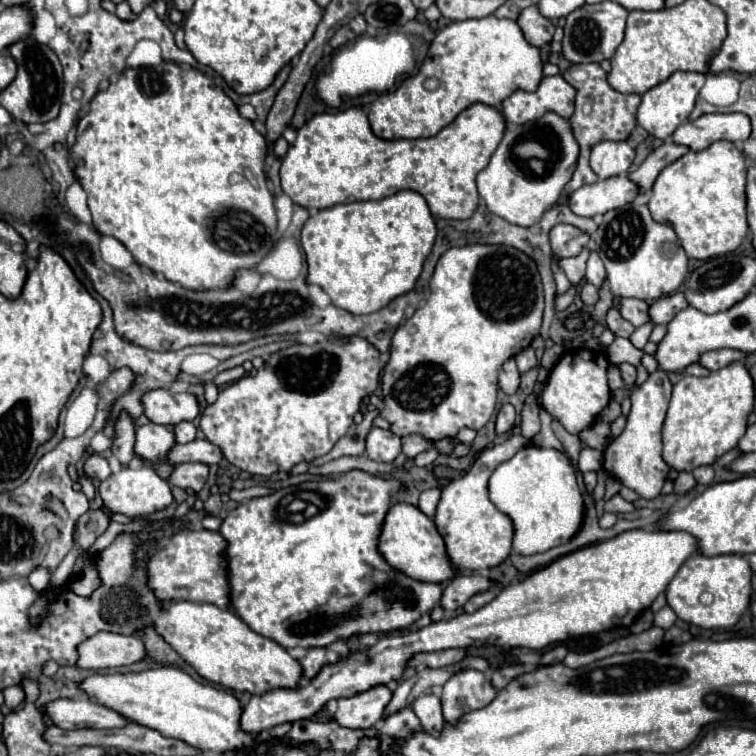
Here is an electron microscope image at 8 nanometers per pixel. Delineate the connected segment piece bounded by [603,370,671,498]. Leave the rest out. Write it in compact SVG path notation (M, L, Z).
M655 370L649 374L649 380L641 384L631 394L631 412L627 416L627 426L621 436L617 436L607 448L605 448L605 460L603 468L609 474L615 474L621 484L635 490L641 498L655 498L661 494L661 488L667 480L669 466L661 458L661 428L667 414L667 404L671 398L671 380L663 370Z

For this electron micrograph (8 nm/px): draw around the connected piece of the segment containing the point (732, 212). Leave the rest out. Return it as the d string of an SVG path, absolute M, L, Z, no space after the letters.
M719 140L699 152L687 152L657 176L649 200L653 220L671 224L689 258L705 260L733 252L745 238L745 174L741 150L733 142Z

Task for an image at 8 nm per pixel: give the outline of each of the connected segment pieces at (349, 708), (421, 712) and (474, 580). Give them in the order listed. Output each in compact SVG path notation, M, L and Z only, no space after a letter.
M375 686L365 694L341 698L337 700L339 708L333 720L343 728L367 730L383 716L383 710L389 704L389 700L391 700L391 692L387 686Z
M425 694L425 696L415 698L411 708L417 714L417 718L421 720L421 726L425 732L429 732L433 736L441 734L441 730L445 726L445 718L441 714L441 702L435 694Z
M461 574L453 578L449 584L443 586L441 606L443 610L457 610L461 608L473 594L491 588L491 580L481 574Z

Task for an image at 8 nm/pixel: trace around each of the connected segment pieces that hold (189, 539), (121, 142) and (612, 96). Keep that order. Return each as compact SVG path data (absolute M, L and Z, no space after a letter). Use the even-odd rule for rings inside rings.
M181 530L163 548L155 550L149 560L149 588L155 590L159 600L191 600L191 602L209 602L219 608L229 608L231 590L229 590L229 566L227 566L227 542L219 532L211 530Z
M163 62L157 68L129 68L113 82L107 90L101 90L91 100L91 110L81 116L77 122L77 140L71 148L71 160L75 166L75 174L89 196L89 210L93 214L93 226L107 236L117 238L125 244L125 248L133 254L137 264L147 266L153 272L161 272L167 280L177 282L189 290L201 288L229 288L237 270L255 268L259 262L273 250L273 236L277 232L277 216L273 206L273 194L267 190L265 176L265 156L267 156L267 140L253 128L253 122L243 118L235 106L235 102L225 96L225 92L215 86L215 82L201 74L195 68L179 68L175 62ZM233 174L241 174L243 180L233 184Z
M575 64L571 66L567 72L563 72L565 80L569 84L573 84L577 88L577 98L575 98L575 118L571 116L571 126L575 132L575 138L581 146L581 154L579 154L579 162L575 168L575 174L571 178L571 182L565 186L565 192L573 192L585 184L593 184L597 182L595 172L589 168L589 150L603 142L603 140L627 140L629 132L635 128L637 120L635 120L635 112L637 106L641 102L639 94L621 94L617 90L613 90L607 82L607 74L599 64ZM575 70L583 70L587 76L583 82L575 80ZM589 100L591 100L591 112L589 112Z

